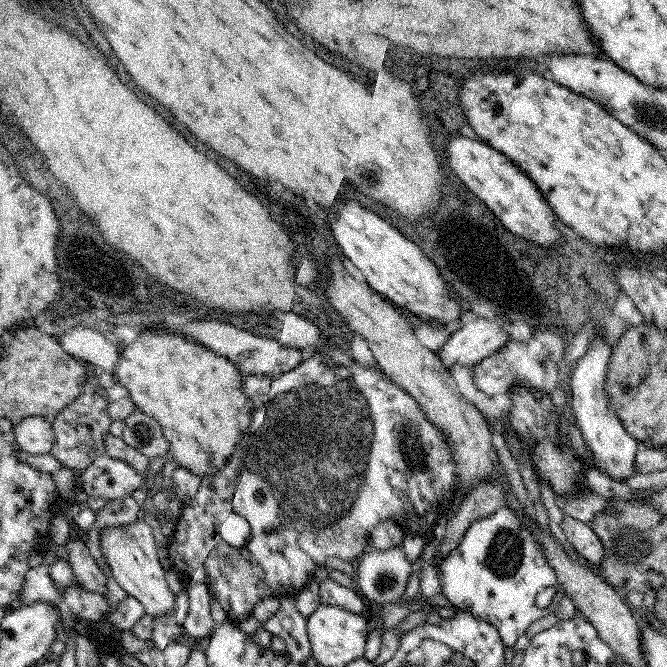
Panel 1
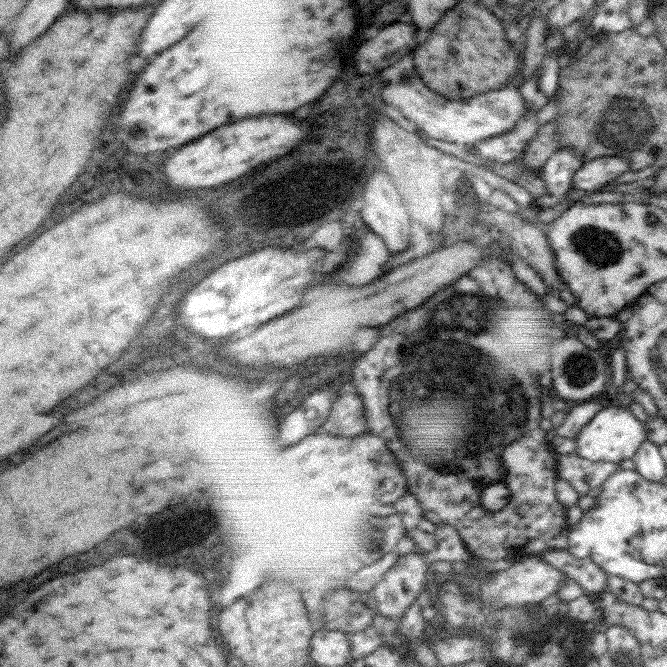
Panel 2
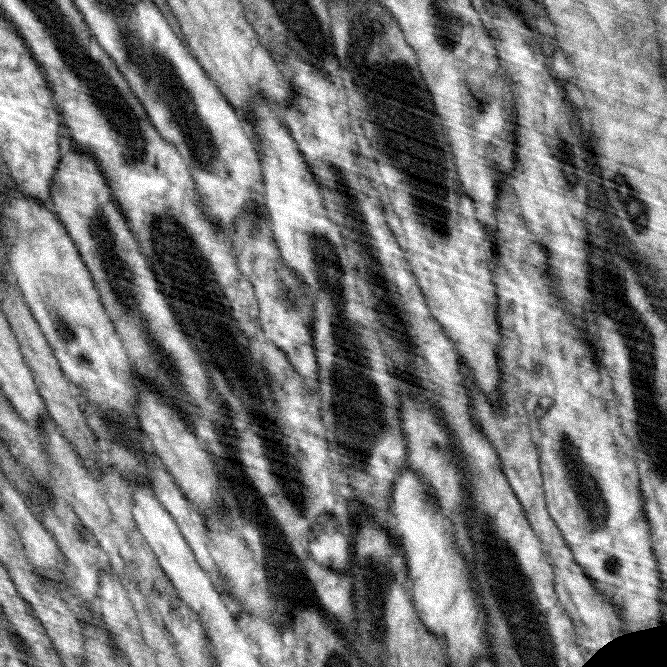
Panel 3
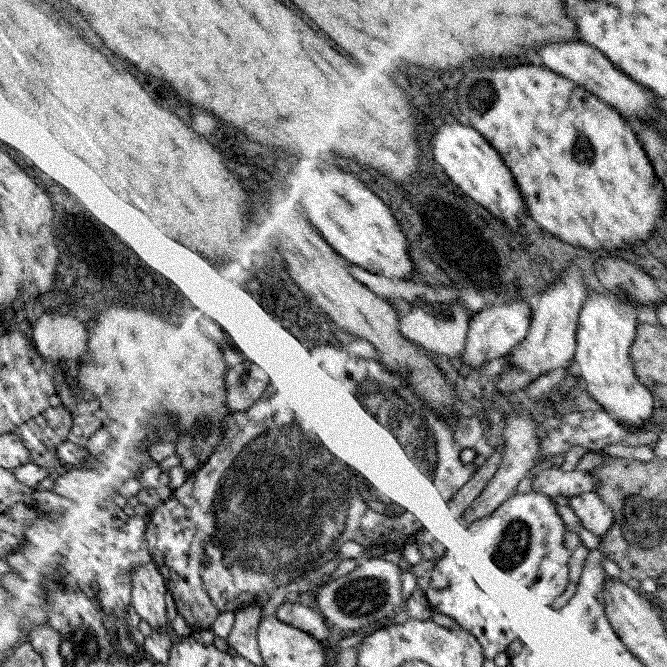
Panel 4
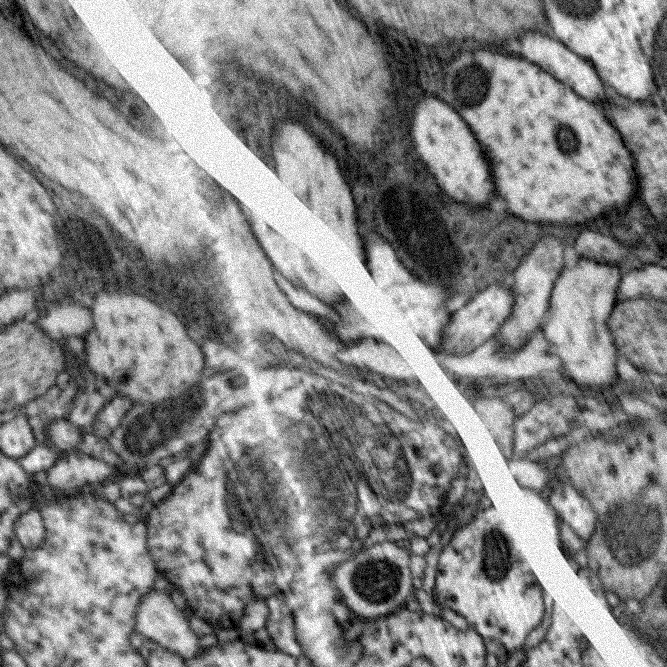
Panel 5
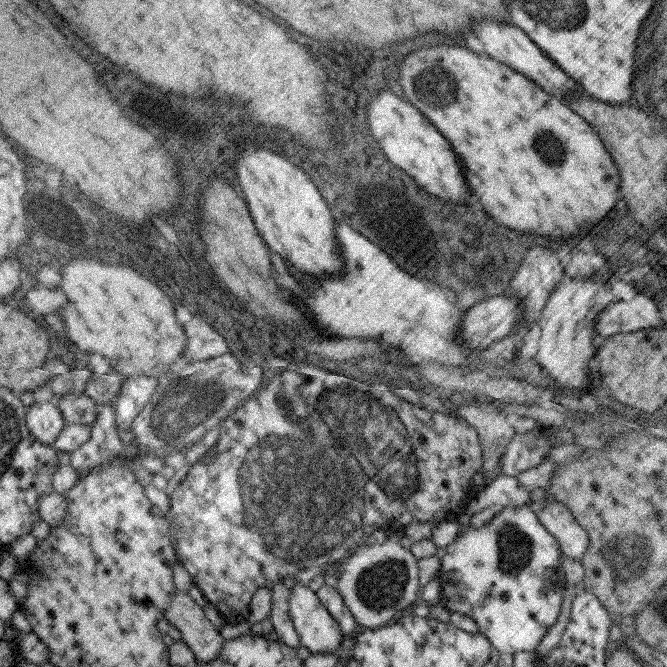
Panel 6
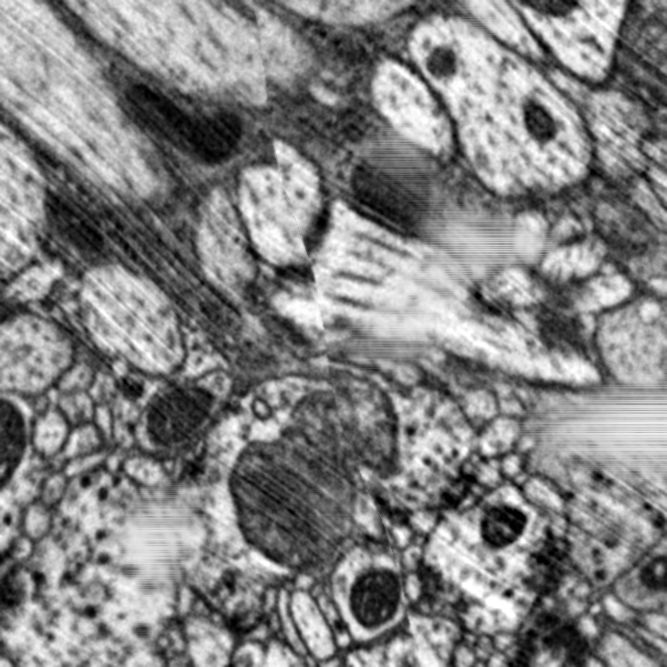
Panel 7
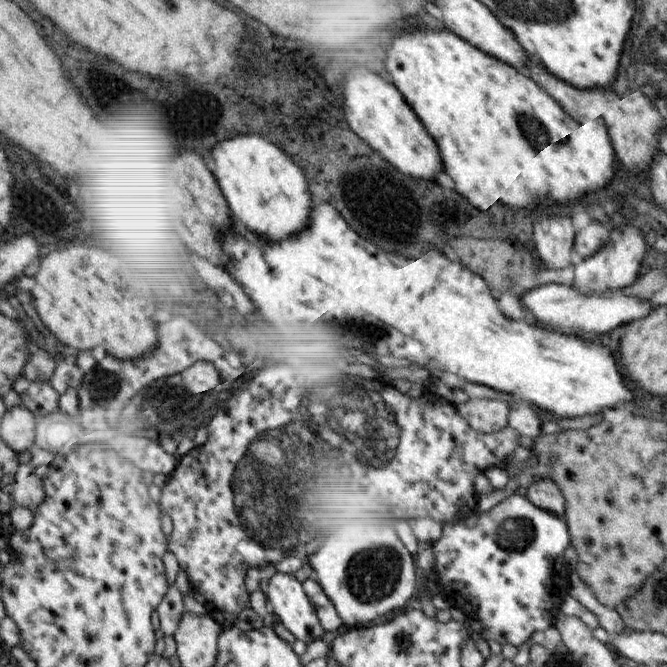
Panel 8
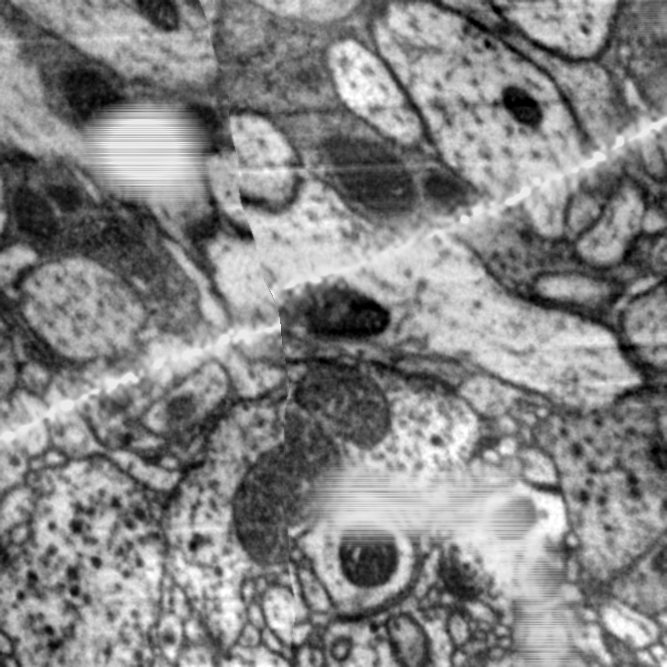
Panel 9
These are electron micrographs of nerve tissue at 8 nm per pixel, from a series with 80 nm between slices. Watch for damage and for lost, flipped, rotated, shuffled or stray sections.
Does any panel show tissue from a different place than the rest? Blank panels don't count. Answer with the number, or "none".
3

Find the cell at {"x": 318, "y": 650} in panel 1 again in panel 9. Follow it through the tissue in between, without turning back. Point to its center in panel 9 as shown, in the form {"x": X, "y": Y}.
{"x": 281, "y": 611}

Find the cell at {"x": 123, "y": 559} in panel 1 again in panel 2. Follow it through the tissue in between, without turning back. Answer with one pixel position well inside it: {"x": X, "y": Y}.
{"x": 529, "y": 580}

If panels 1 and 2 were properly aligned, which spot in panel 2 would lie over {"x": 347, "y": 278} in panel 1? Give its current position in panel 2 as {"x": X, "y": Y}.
{"x": 281, "y": 326}

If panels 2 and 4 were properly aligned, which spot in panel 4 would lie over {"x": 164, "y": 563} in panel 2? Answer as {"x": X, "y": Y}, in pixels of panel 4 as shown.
{"x": 64, "y": 246}

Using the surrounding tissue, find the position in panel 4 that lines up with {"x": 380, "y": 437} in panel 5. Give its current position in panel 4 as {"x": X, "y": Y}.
{"x": 410, "y": 419}

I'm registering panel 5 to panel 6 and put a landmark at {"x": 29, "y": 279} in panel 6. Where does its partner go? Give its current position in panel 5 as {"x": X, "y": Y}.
{"x": 50, "y": 296}

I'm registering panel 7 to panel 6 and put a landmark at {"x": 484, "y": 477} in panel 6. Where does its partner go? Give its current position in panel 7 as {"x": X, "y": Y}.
{"x": 473, "y": 459}

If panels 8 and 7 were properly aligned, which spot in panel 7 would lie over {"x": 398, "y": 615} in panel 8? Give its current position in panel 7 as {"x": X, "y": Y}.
{"x": 393, "y": 640}

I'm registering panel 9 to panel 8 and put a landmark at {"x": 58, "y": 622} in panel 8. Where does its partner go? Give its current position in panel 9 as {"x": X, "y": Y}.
{"x": 60, "y": 641}

